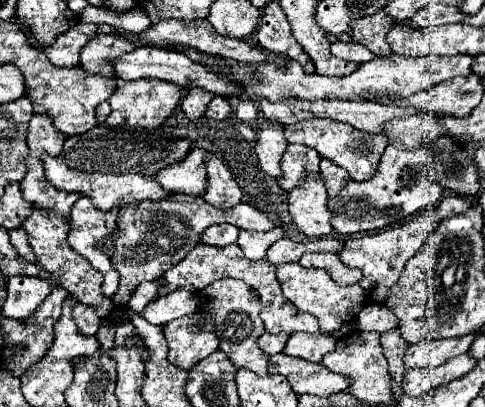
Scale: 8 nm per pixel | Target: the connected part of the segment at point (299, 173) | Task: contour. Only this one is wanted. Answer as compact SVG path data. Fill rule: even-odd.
M289 144L281 158L281 172L285 174L285 190L293 190L307 176L319 174L319 154L303 144Z

